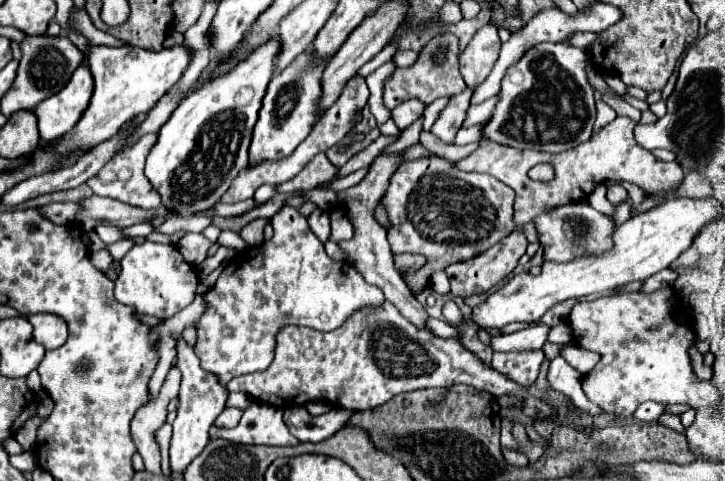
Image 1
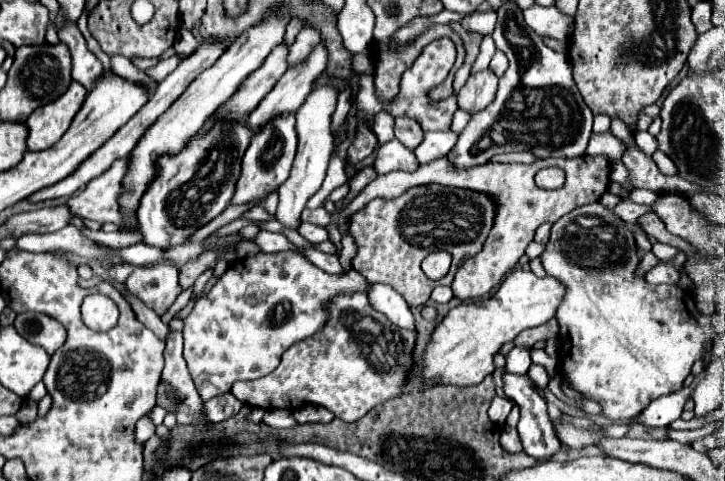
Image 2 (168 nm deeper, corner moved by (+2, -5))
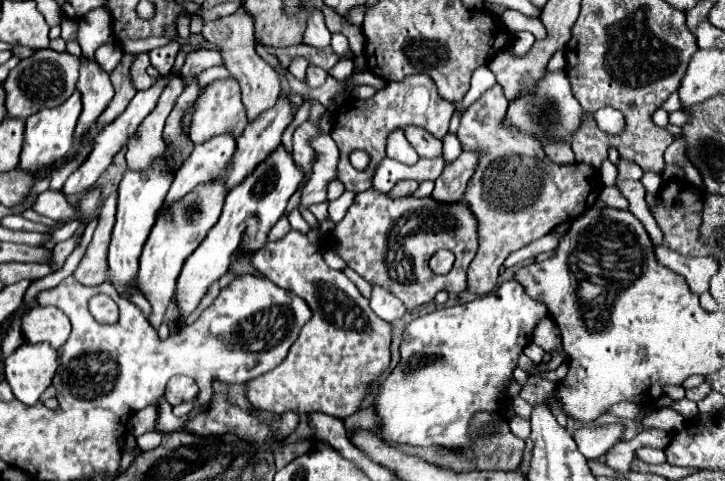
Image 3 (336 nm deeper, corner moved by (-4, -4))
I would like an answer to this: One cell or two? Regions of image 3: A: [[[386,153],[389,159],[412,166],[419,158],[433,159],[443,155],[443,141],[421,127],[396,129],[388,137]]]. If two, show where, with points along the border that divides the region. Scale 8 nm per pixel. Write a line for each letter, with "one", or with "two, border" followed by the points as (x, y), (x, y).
A: two, border (405, 130), (405, 138), (419, 157)

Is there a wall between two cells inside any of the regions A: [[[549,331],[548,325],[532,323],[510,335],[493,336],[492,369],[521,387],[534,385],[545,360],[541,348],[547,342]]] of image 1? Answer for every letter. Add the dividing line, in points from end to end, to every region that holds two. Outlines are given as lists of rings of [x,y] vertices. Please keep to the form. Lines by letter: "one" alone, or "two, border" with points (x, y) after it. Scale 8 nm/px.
A: two, border (540, 349), (521, 352), (494, 352)

